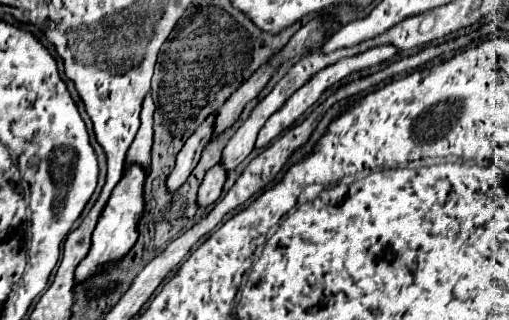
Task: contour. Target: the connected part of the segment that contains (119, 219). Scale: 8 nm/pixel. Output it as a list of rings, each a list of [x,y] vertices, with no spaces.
[[[132,163],[126,169],[126,173],[122,173],[122,179],[112,189],[112,195],[110,195],[104,211],[100,213],[98,225],[92,235],[92,249],[76,269],[76,281],[88,279],[92,273],[96,273],[100,269],[100,265],[104,265],[108,261],[122,259],[130,251],[130,247],[136,243],[138,221],[144,213],[144,181],[146,181],[146,177],[148,177],[146,169],[136,163]]]

